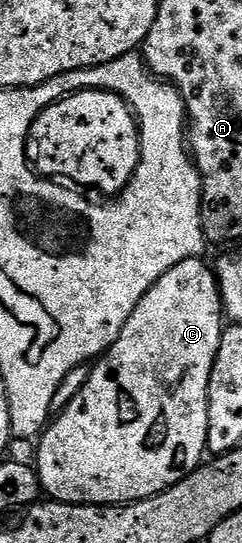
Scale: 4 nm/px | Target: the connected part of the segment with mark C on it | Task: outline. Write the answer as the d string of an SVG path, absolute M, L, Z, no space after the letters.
M203 257L182 260L182 264L170 268L170 272L166 272L166 276L159 278L154 288L150 288L150 292L142 296L138 308L134 308L130 320L126 320L126 328L122 328L118 340L114 340L109 350L92 366L92 375L86 388L82 388L82 392L78 392L78 396L74 396L74 400L66 404L61 414L55 415L49 421L44 433L40 435L40 447L36 450L34 465L36 475L40 477L40 489L51 501L69 502L71 506L118 506L141 502L143 498L153 498L155 494L169 490L171 486L195 472L205 461L208 448L208 385L214 360L218 356L220 337L226 329L226 315L216 271L204 261Z

